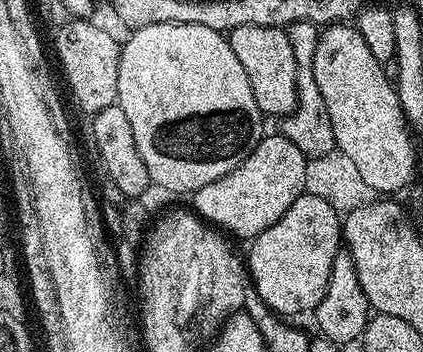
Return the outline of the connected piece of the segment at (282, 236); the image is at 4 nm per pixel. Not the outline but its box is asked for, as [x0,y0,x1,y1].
[248,191,344,319]

